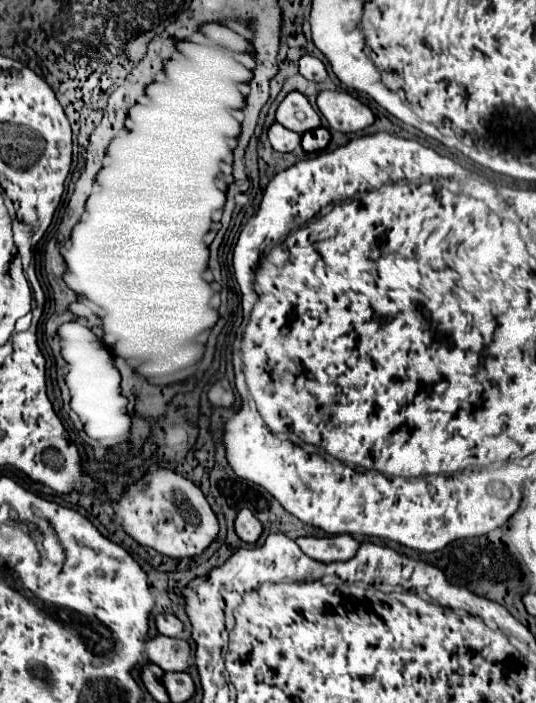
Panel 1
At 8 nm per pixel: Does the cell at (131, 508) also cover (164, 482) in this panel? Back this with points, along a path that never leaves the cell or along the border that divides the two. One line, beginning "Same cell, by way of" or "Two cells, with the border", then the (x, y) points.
Same cell, by way of (147, 495)

